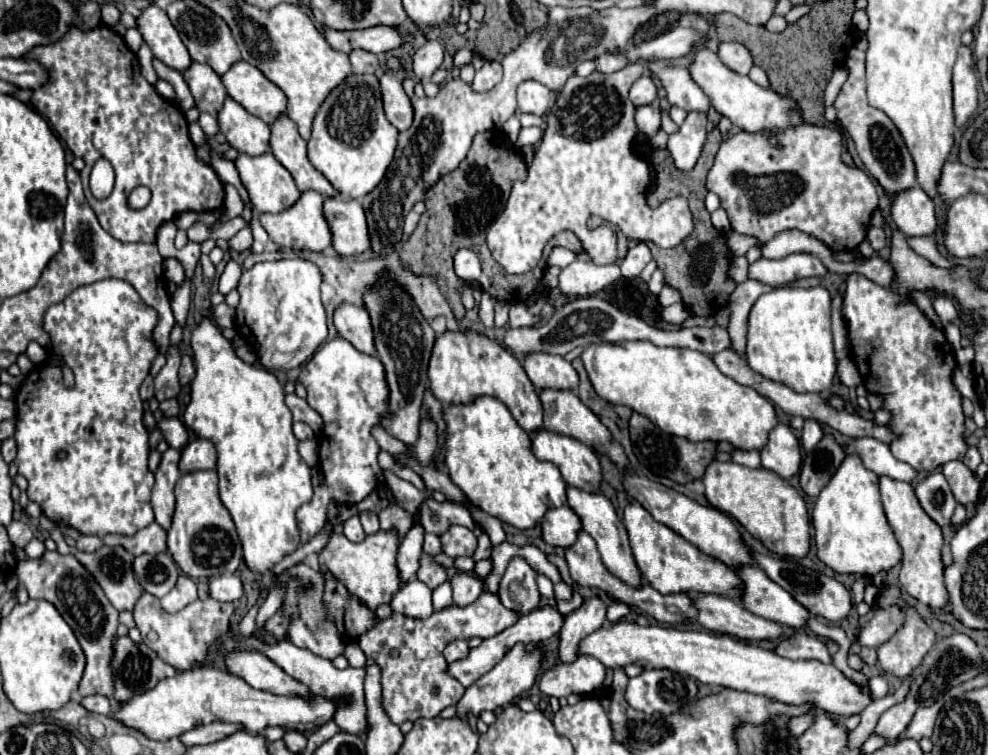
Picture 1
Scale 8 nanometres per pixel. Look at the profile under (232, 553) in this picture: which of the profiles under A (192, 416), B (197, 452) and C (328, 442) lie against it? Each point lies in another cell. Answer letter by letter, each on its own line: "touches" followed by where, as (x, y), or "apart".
A: touches (230, 515)
B: touches (198, 470)
C: apart

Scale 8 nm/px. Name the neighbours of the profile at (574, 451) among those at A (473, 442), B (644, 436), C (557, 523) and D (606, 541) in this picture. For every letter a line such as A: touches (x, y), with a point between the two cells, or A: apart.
A: touches (547, 461)
B: apart
C: apart
D: touches (583, 489)

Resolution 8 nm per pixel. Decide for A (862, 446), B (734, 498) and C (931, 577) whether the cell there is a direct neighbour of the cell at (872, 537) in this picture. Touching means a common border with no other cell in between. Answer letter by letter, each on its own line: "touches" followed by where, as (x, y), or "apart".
A: touches (863, 463)
B: touches (810, 524)
C: touches (888, 520)

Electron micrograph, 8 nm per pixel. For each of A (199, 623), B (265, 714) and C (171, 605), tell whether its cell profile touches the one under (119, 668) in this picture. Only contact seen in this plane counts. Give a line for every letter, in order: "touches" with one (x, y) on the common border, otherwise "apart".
A: touches (159, 657)
B: touches (147, 689)
C: apart

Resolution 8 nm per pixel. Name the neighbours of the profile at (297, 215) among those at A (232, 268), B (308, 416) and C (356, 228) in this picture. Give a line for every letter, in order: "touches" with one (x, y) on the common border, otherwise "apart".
A: apart
B: apart
C: touches (326, 221)

